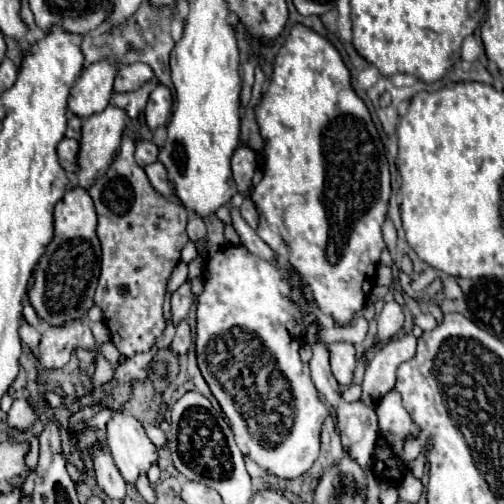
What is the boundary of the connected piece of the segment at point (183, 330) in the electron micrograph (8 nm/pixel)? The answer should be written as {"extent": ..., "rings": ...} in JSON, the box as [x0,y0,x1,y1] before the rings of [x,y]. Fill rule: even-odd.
{"extent":[172,321,193,353],"rings":[[[180,321],[176,327],[176,339],[172,341],[172,349],[176,349],[178,353],[186,353],[193,343],[190,326],[186,321]]]}

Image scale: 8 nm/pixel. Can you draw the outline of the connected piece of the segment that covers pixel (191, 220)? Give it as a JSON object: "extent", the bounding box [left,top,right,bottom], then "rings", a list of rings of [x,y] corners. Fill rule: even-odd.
{"extent":[186,211,206,243],"rings":[[[188,211],[188,227],[186,227],[186,233],[188,233],[190,241],[194,241],[194,243],[198,243],[198,241],[202,241],[206,237],[206,223],[194,211]]]}

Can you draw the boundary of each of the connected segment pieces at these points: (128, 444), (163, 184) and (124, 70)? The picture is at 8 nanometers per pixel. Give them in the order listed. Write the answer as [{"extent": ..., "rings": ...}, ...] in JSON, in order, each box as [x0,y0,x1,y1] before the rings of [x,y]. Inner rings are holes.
[{"extent":[106,413,158,483],"rings":[[[114,413],[106,427],[108,427],[108,447],[112,451],[112,457],[114,457],[114,463],[116,463],[118,471],[122,473],[126,483],[136,483],[136,477],[144,471],[148,471],[150,463],[158,459],[156,447],[146,437],[140,421],[134,419],[132,415],[128,415],[128,413]]]},{"extent":[144,161,174,197],"rings":[[[160,161],[148,165],[148,169],[144,169],[144,171],[146,171],[152,187],[154,187],[160,195],[164,195],[164,197],[172,197],[172,195],[174,195],[174,185],[170,183],[168,173],[166,173],[166,167],[164,167]]]},{"extent":[114,63,154,93],"rings":[[[140,63],[120,65],[114,79],[114,93],[126,93],[138,89],[140,85],[144,85],[144,81],[150,81],[152,75],[154,73],[152,69],[148,69],[148,65],[140,65]]]}]

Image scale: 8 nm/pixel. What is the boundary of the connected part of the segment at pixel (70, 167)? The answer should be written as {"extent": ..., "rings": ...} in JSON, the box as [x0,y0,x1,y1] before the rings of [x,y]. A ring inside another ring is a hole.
{"extent":[58,139,80,173],"rings":[[[62,139],[58,145],[58,159],[60,165],[68,171],[68,173],[78,173],[78,165],[76,165],[76,157],[80,151],[80,143],[76,139]]]}

